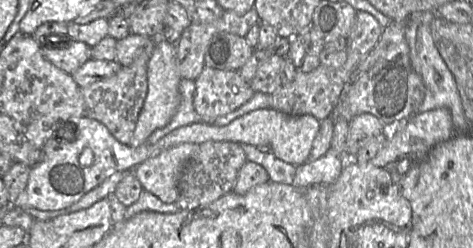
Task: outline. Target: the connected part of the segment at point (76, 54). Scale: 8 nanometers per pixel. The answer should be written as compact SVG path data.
M67 39L66 43L50 44L41 48L42 55L55 67L67 74L73 74L84 63L92 59L91 47L79 41Z

